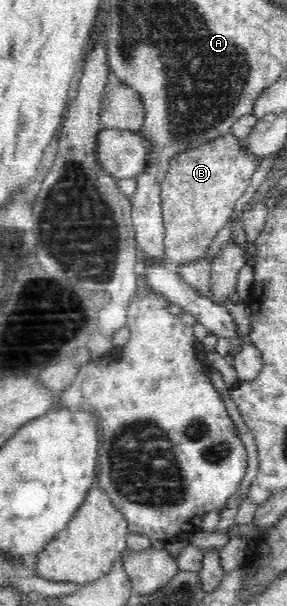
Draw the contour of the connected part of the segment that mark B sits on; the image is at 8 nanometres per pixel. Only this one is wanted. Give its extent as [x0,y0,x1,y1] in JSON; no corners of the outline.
[160,133,262,268]

